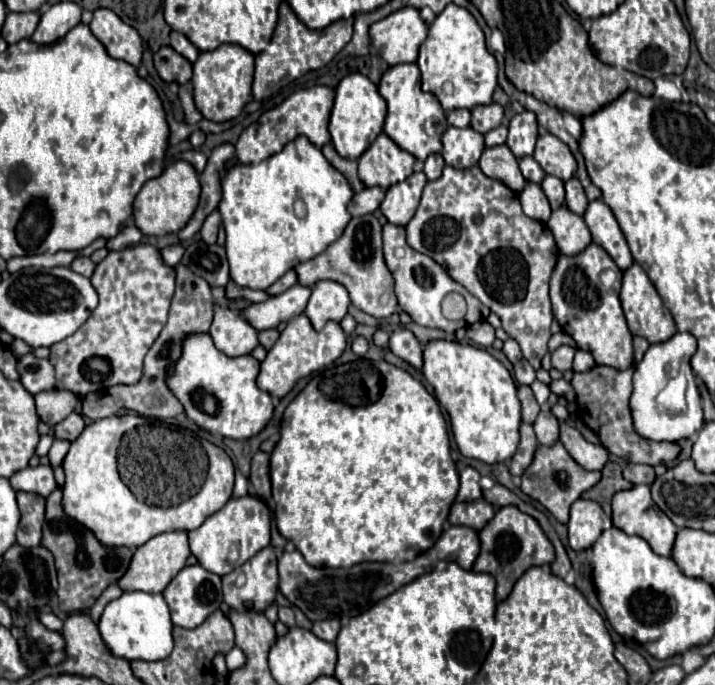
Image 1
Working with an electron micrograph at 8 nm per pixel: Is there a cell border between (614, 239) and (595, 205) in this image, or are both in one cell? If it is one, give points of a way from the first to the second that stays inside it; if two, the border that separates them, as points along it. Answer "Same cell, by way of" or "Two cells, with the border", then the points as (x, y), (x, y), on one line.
Same cell, by way of (614, 232)

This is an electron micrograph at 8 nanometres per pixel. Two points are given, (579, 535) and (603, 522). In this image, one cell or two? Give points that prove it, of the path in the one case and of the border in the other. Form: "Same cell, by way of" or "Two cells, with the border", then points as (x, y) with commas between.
Same cell, by way of (593, 532)

